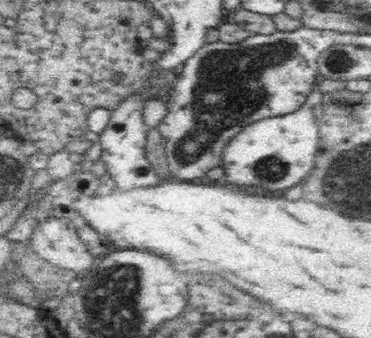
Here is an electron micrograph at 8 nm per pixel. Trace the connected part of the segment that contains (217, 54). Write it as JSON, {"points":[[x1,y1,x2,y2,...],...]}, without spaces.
{"points":[[319,19,308,22,305,25,296,25,292,29,280,29,271,35,251,34,243,42,240,43,224,43,221,41,214,42,213,44,205,43,203,48,200,48,187,62,182,66,178,78,172,80,167,89,166,98,166,113,158,123,157,128,163,138,165,138,167,145,165,146,166,154,163,157,163,162,166,163,170,176,177,176,185,180,194,180,195,178,201,179,209,170,213,168,220,168,223,165,223,150,226,150,227,144,231,142,234,136,237,136,247,125,253,124,263,118,271,118,279,115,289,114,299,110,301,107,312,104,314,97,318,95,315,89,320,86,317,82,317,76,320,72,318,69,318,60,323,50,327,50,333,45,347,45,354,39,352,32,348,30,334,29,328,27]]}

